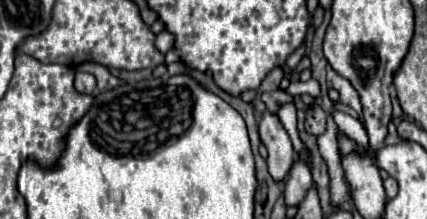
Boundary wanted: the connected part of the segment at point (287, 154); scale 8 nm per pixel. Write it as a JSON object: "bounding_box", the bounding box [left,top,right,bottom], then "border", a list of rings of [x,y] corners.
{"bounding_box":[260,113,294,181],"border":[[[264,113],[260,119],[260,141],[268,149],[268,173],[274,181],[284,181],[292,163],[294,163],[294,149],[290,143],[288,133],[280,125],[278,117],[272,113]]]}

